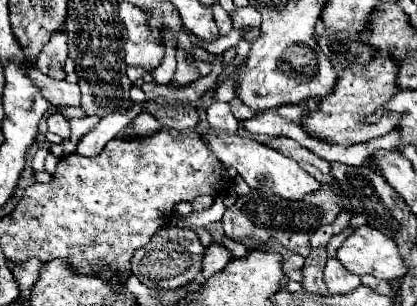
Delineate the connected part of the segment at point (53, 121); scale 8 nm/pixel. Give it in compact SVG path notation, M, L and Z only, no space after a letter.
M52 114L52 116L46 116L48 120L48 132L52 134L58 134L62 138L68 138L70 136L70 126L68 126L68 120L62 116L62 114Z

